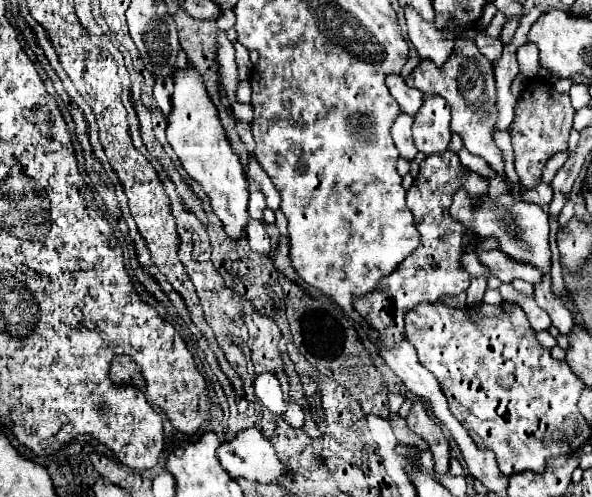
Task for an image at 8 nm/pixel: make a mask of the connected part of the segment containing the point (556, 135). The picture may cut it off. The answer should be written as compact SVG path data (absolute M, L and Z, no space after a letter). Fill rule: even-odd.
M549 82L532 83L531 90L528 86L515 106L515 122L513 122L513 132L511 132L513 134L513 152L515 152L515 172L519 174L521 184L527 188L533 188L541 182L541 172L553 154L567 150L567 140L573 130L575 110L571 106L568 94L554 93L548 88L552 88ZM535 83L543 83L543 96L537 92L531 92ZM549 93L551 93L551 98L545 100L546 97L549 97Z

